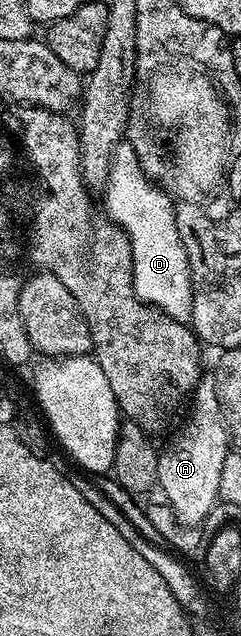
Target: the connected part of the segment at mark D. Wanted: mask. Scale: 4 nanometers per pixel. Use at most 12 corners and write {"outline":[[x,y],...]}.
{"outline":[[129,141],[104,188],[143,303],[190,323],[190,266],[174,202]]}

